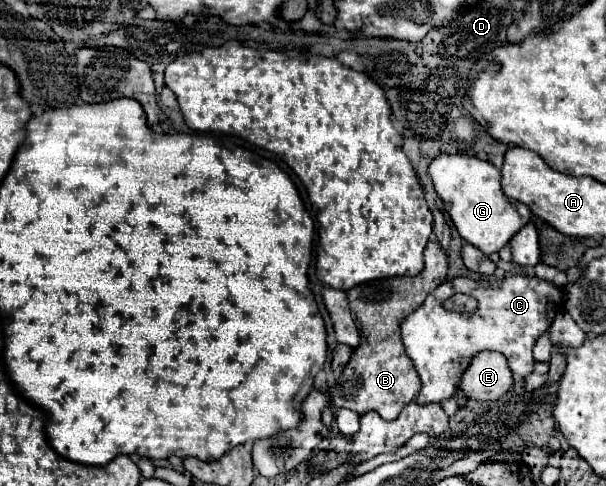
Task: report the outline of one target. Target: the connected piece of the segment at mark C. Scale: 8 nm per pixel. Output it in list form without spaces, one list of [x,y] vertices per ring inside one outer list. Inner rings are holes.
[[[511,275],[501,281],[473,281],[467,277],[455,277],[441,283],[433,291],[433,297],[429,293],[423,305],[401,323],[405,353],[409,355],[421,377],[421,391],[419,399],[415,401],[419,405],[429,405],[453,397],[471,357],[483,349],[503,353],[509,361],[511,371],[517,371],[515,377],[527,377],[533,371],[535,363],[531,349],[537,337],[543,335],[555,319],[559,301],[563,301],[561,289],[537,277],[527,279],[523,275]],[[453,293],[469,293],[477,297],[477,311],[447,311],[441,303]]]

